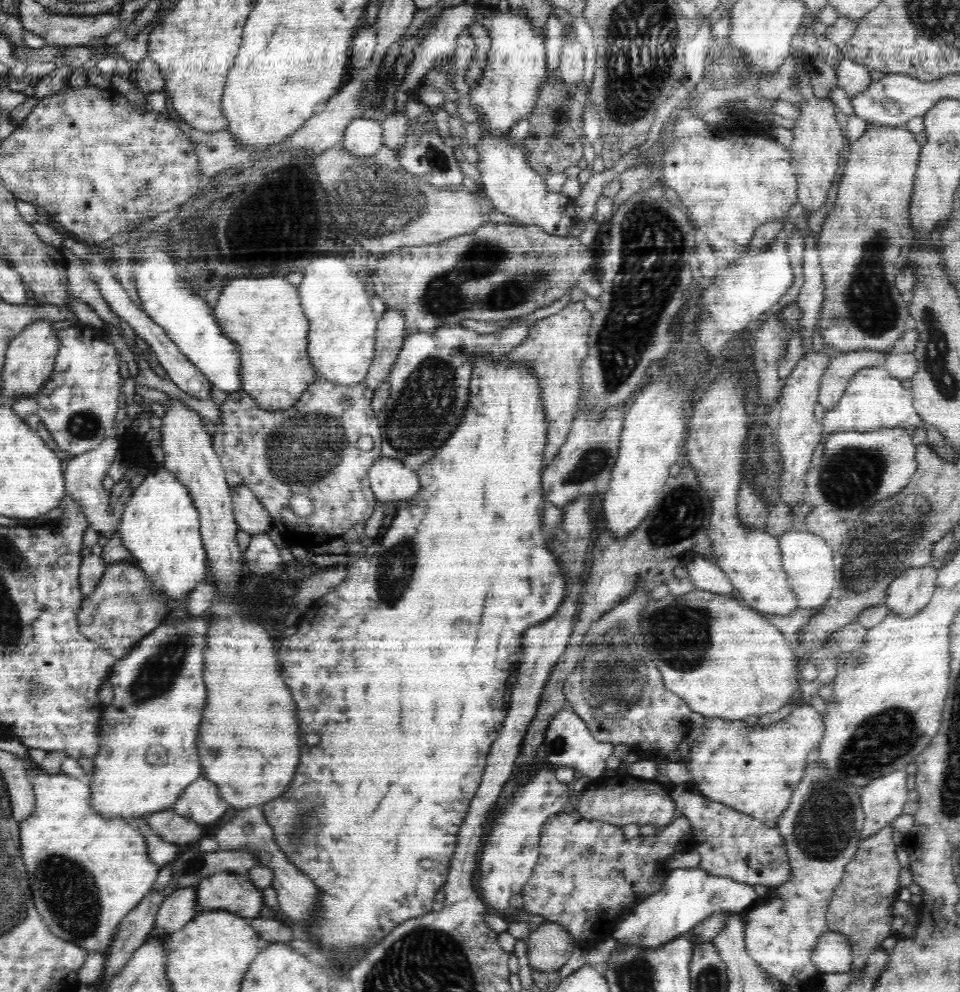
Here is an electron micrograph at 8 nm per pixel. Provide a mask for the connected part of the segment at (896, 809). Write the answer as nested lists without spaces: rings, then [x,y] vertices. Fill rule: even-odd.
[[[906,768],[889,772],[886,776],[872,780],[861,787],[861,805],[865,812],[864,826],[860,831],[861,840],[880,832],[886,825],[902,815],[902,808],[908,801]]]

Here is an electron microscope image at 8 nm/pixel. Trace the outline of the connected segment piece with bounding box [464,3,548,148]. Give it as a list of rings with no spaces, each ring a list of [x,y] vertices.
[[[476,3],[475,22],[482,23],[485,26],[489,37],[491,38],[487,61],[478,84],[469,89],[469,99],[471,105],[478,110],[478,115],[486,122],[482,124],[468,123],[465,127],[465,139],[468,147],[474,147],[481,142],[483,133],[488,131],[488,135],[506,135],[513,126],[520,120],[528,119],[535,108],[536,98],[544,79],[547,77],[546,70],[546,48],[544,47],[544,30],[534,28],[529,20],[523,18],[521,12],[509,9],[507,12],[501,12],[496,9],[485,7],[482,3]]]

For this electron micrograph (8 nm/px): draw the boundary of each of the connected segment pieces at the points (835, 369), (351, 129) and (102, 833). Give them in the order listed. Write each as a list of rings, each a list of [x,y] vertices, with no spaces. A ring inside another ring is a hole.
[[[860,349],[832,356],[822,375],[817,402],[826,411],[834,408],[840,397],[844,396],[850,379],[856,372],[863,368],[880,367],[890,353]]]
[[[370,118],[353,119],[344,132],[341,147],[355,156],[374,156],[383,146],[383,127]]]
[[[43,772],[31,779],[35,807],[31,815],[18,825],[22,858],[30,876],[34,904],[56,936],[72,940],[88,952],[104,954],[123,918],[151,891],[161,868],[150,860],[146,840],[138,828],[132,828],[126,820],[106,820],[92,812],[88,804],[89,783],[63,772]]]

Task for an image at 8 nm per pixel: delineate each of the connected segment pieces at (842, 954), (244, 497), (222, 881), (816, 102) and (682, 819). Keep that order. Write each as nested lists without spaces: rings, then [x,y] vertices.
[[[828,931],[817,940],[811,961],[822,974],[848,972],[853,961],[851,946],[843,934]]]
[[[247,486],[232,487],[231,495],[233,515],[239,530],[254,536],[254,534],[262,534],[271,528],[269,512]]]
[[[220,872],[204,878],[196,886],[195,912],[224,910],[253,919],[262,910],[262,889],[239,873]]]
[[[813,93],[810,98],[803,98],[799,110],[800,118],[794,126],[794,140],[790,147],[791,164],[798,182],[799,203],[808,214],[811,214],[826,202],[828,191],[834,184],[838,172],[838,158],[844,146],[844,127],[836,120],[839,110],[828,97],[818,98]]]
[[[576,808],[569,813],[562,810],[552,815],[543,824],[540,833],[539,858],[534,873],[521,890],[522,910],[544,916],[546,922],[562,925],[568,929],[578,945],[581,942],[604,942],[608,940],[613,928],[622,919],[621,913],[624,910],[630,911],[664,886],[666,878],[671,874],[667,872],[664,860],[668,860],[672,854],[695,850],[696,844],[692,823],[684,815],[676,816],[653,835],[637,835],[626,839],[621,826],[594,819],[586,820],[580,817]]]

